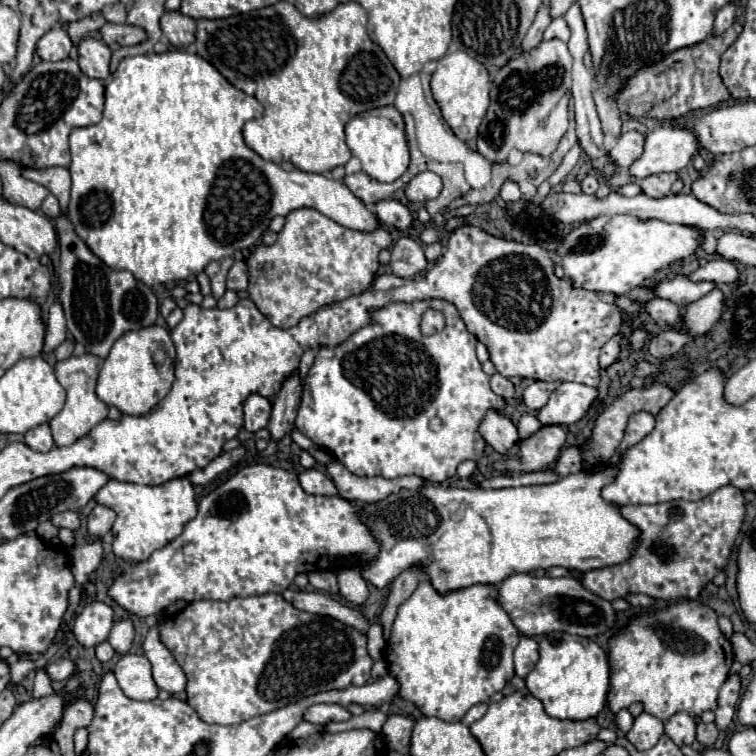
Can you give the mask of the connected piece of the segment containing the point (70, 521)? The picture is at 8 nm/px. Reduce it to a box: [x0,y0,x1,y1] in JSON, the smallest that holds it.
[51,510,79,530]

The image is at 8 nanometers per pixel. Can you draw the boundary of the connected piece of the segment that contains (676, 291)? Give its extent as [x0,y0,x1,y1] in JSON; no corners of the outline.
[655,276,715,310]

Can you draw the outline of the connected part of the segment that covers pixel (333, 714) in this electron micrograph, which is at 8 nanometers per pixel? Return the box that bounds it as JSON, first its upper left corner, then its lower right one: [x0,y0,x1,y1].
[305,704,351,726]

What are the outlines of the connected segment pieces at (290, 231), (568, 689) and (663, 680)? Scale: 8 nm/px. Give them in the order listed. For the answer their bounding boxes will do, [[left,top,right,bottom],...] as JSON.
[[247,208,391,328],[525,632,609,720],[609,602,733,720]]

